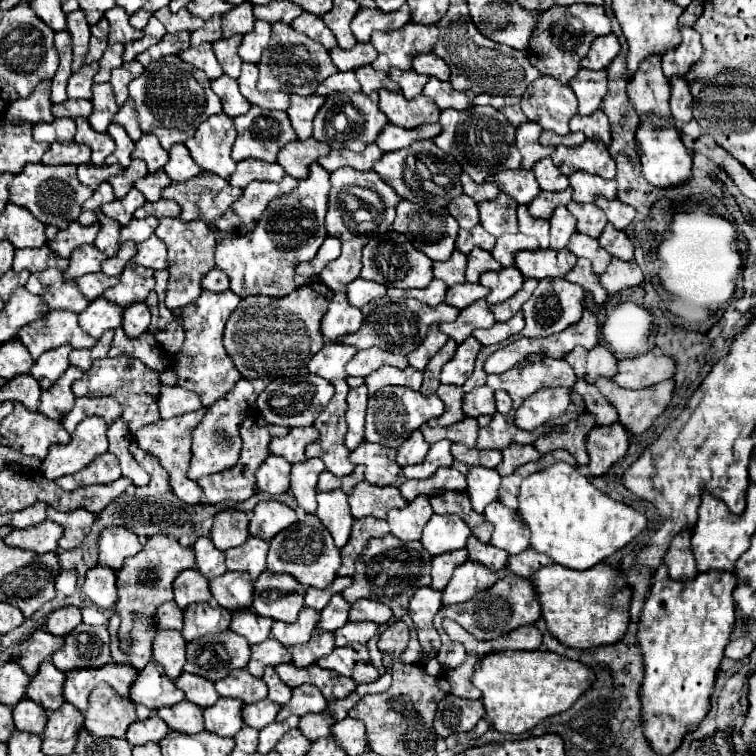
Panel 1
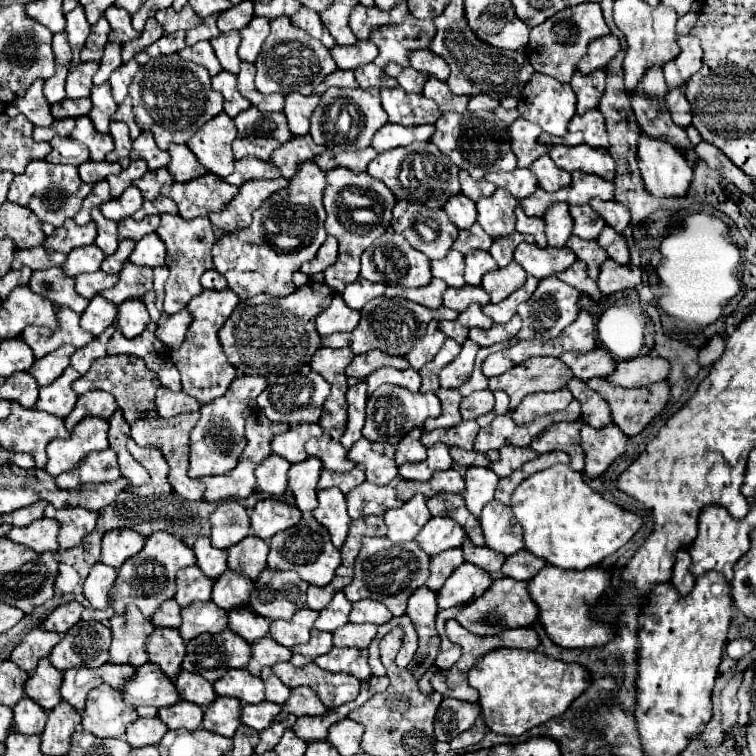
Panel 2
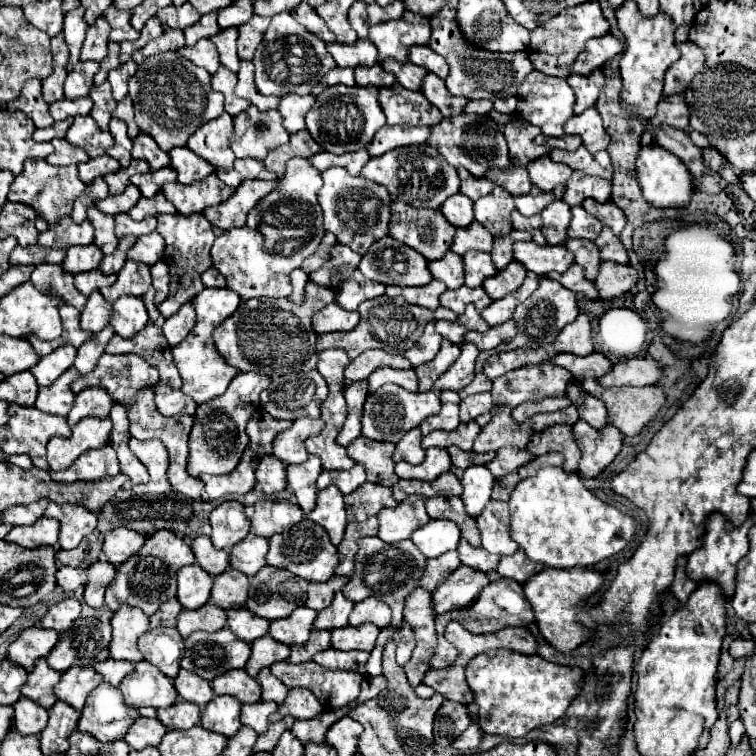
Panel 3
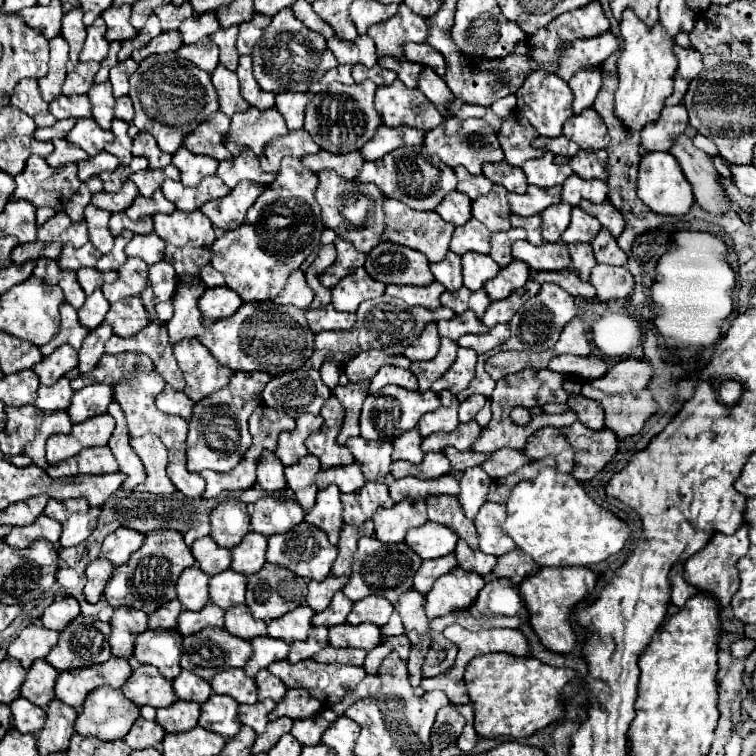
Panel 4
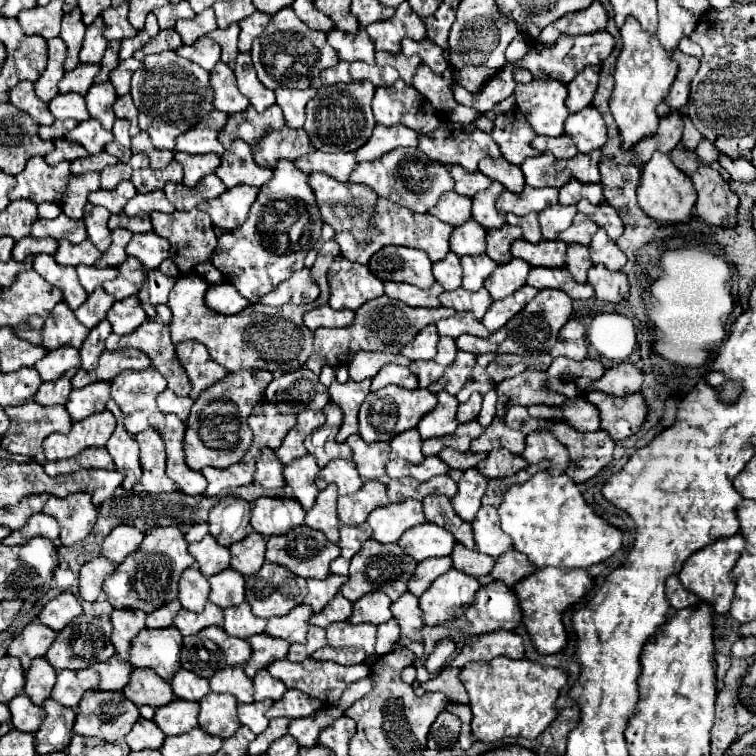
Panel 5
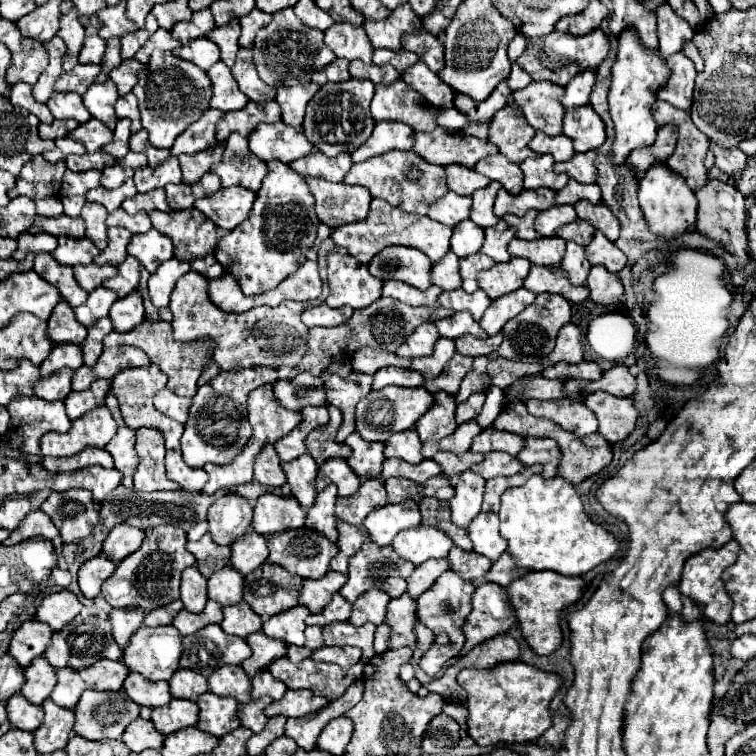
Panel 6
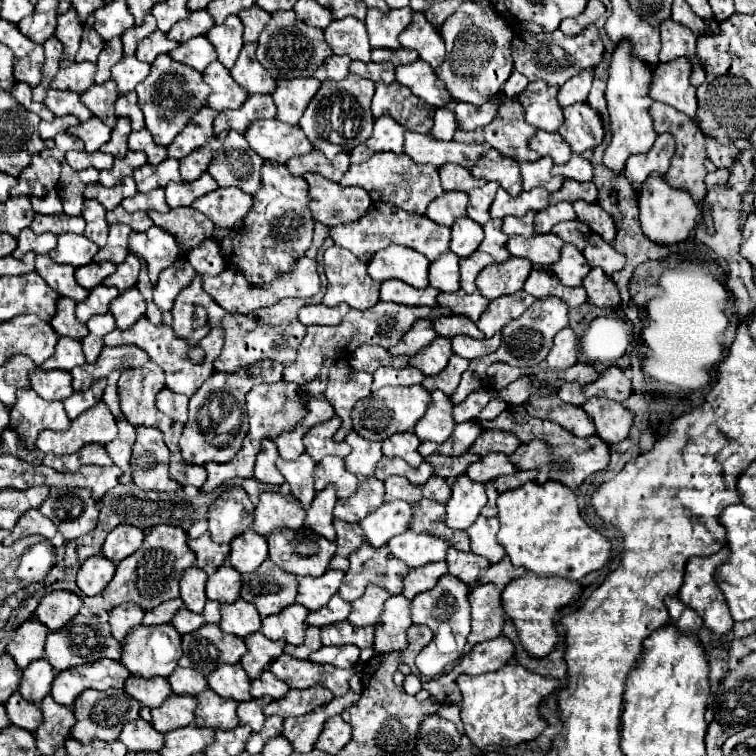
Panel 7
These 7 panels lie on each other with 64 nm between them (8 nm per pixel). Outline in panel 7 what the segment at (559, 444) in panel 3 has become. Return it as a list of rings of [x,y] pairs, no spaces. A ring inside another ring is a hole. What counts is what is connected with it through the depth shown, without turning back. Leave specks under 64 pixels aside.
[[[534,440],[530,444],[522,444],[516,448],[516,452],[510,456],[512,464],[516,470],[538,470],[536,482],[546,482],[548,480],[548,464],[550,464],[550,448]]]

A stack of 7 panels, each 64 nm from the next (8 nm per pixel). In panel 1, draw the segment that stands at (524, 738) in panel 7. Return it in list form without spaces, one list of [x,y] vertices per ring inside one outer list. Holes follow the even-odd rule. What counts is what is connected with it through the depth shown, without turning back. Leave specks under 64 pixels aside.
[[[542,650],[486,654],[472,674],[472,684],[482,692],[482,704],[492,728],[504,734],[522,734],[544,718],[568,710],[594,680],[596,676],[586,664]]]

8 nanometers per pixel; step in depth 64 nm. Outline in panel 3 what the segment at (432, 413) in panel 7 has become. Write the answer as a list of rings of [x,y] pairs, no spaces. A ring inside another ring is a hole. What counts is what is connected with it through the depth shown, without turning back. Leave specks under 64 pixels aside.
[[[444,390],[444,392],[440,394],[440,400],[442,400],[442,410],[440,410],[440,414],[424,418],[422,424],[420,424],[420,430],[422,430],[424,436],[430,434],[432,430],[454,430],[454,428],[460,424],[460,418],[458,418],[460,396],[458,396],[458,392]]]

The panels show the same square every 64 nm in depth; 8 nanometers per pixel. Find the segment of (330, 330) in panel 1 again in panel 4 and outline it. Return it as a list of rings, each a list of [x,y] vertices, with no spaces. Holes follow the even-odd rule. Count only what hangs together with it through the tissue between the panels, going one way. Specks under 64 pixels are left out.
[[[328,304],[328,306],[316,308],[316,310],[308,310],[306,320],[308,320],[308,328],[314,334],[318,334],[322,330],[348,330],[348,328],[352,328],[356,322],[356,314],[338,312],[338,310],[334,310],[332,304]]]

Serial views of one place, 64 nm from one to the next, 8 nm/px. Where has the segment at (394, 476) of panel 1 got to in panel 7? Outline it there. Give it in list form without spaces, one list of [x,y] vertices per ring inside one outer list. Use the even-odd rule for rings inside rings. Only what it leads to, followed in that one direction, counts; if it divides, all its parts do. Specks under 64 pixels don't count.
[[[354,430],[346,436],[346,442],[350,444],[352,452],[346,456],[346,468],[348,472],[360,476],[360,478],[370,478],[374,476],[374,468],[376,462],[382,458],[382,450],[380,450],[380,442],[370,442],[364,440],[362,436],[358,436]]]

